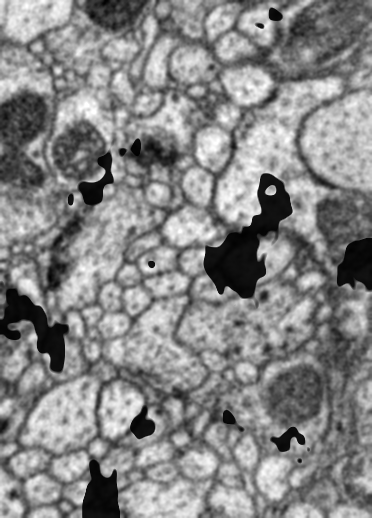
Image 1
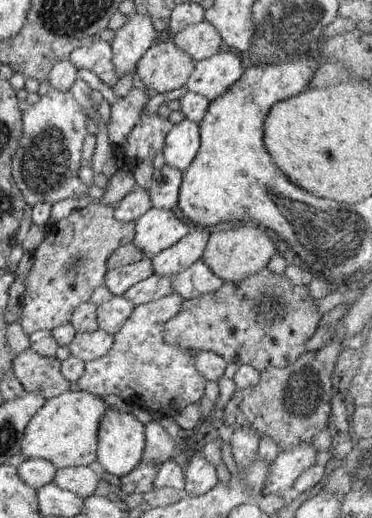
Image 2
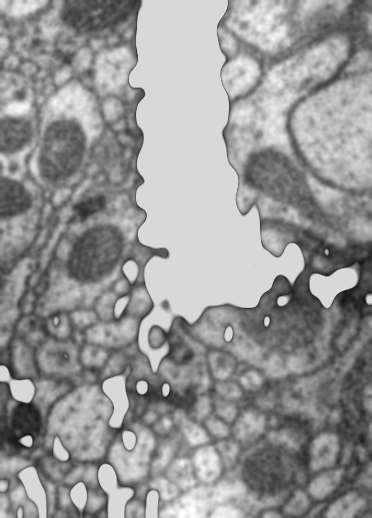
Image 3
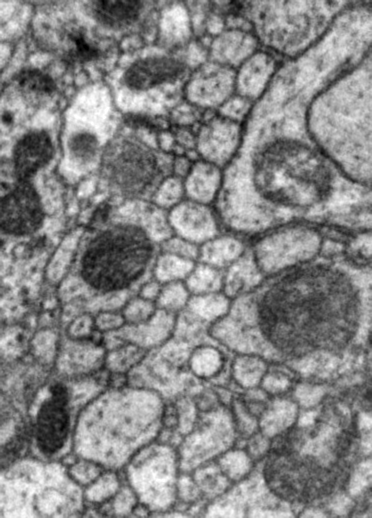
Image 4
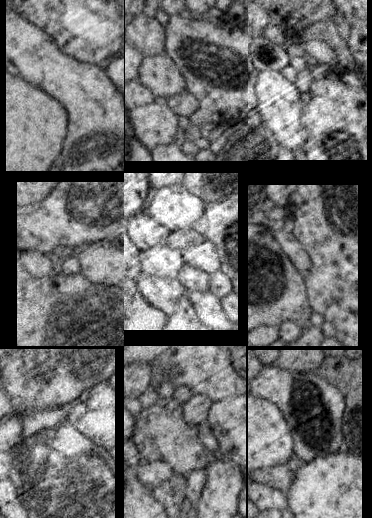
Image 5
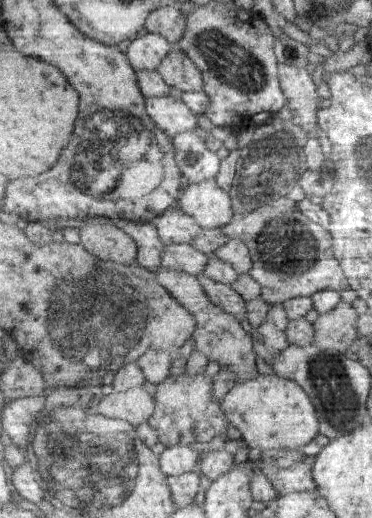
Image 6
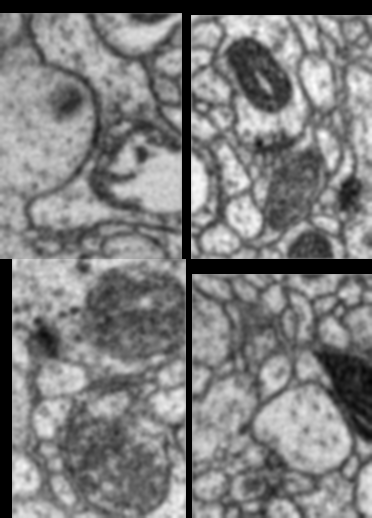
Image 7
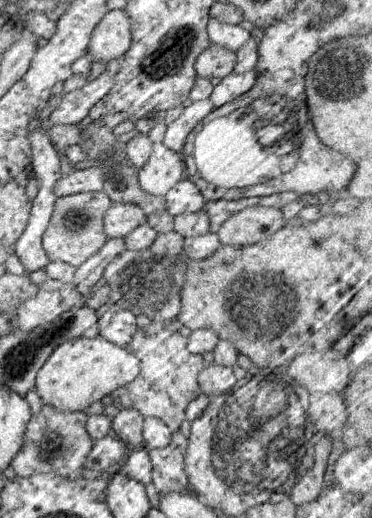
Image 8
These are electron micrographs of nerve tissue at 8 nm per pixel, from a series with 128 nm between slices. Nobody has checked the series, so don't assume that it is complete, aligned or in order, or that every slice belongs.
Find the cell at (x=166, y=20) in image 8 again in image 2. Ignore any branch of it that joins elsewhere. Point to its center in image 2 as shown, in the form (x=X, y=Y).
(x=99, y=57)

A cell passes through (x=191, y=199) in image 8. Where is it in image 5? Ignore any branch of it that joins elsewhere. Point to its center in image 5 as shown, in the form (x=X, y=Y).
(x=144, y=233)

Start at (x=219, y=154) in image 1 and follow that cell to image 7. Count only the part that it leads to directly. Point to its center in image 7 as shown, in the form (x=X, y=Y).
(x=197, y=126)

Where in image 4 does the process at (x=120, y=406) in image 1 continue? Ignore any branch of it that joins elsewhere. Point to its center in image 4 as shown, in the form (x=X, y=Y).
(x=152, y=473)

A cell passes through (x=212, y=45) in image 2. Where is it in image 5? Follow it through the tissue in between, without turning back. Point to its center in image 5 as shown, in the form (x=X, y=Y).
(x=143, y=32)

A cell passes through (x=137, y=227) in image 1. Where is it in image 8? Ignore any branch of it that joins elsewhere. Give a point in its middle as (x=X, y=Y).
(x=75, y=235)

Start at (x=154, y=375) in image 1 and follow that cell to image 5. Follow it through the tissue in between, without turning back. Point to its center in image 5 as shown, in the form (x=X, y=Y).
(x=203, y=367)

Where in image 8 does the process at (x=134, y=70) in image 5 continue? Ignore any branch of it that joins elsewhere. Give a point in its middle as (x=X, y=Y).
(x=232, y=38)

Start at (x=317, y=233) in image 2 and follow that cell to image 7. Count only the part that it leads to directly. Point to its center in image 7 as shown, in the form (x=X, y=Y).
(x=145, y=174)

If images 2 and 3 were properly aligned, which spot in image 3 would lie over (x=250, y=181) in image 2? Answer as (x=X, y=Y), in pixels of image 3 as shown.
(x=276, y=190)

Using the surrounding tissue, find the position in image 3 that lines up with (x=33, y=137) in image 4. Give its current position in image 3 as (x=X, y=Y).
(x=12, y=125)

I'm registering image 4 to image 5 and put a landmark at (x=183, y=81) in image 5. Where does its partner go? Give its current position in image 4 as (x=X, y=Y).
(x=190, y=91)

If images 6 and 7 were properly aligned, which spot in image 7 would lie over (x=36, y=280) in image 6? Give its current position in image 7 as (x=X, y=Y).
(x=65, y=285)

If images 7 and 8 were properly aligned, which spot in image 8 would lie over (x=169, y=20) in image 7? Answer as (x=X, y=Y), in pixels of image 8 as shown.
(x=242, y=2)

